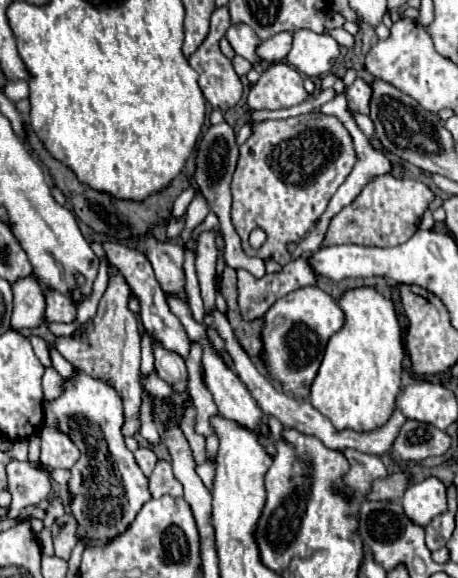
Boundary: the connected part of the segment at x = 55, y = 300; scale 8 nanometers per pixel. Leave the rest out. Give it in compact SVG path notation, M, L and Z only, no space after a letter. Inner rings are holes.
M46 290L46 322L72 322L76 316L76 306L56 290Z

